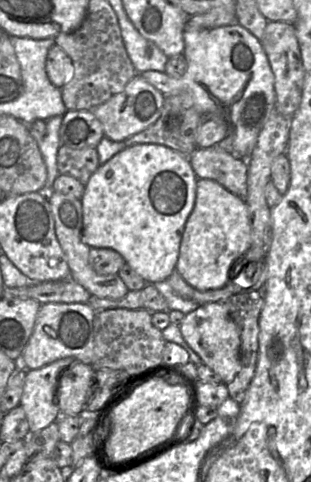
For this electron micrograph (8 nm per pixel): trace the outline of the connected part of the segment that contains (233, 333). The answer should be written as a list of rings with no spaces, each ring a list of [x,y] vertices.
[[[209,302],[186,314],[179,324],[181,335],[203,364],[218,374],[222,383],[232,382],[240,371],[241,340],[226,303]]]

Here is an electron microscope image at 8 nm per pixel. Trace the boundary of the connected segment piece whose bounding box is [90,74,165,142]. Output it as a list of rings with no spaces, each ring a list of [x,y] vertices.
[[[136,74],[122,92],[90,111],[101,122],[104,136],[112,141],[125,142],[158,120],[162,113],[164,100],[165,95],[163,93],[149,84],[140,74]]]

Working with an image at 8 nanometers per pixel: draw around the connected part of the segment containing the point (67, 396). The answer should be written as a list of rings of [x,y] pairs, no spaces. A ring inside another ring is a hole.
[[[74,362],[65,370],[57,399],[62,416],[79,415],[85,409],[94,372],[92,365],[82,362]]]

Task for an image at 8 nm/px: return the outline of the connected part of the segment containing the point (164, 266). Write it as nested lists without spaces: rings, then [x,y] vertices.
[[[158,144],[125,146],[100,165],[85,185],[82,242],[91,248],[115,250],[147,284],[166,281],[175,272],[184,226],[195,204],[196,182],[189,158],[180,153]]]

